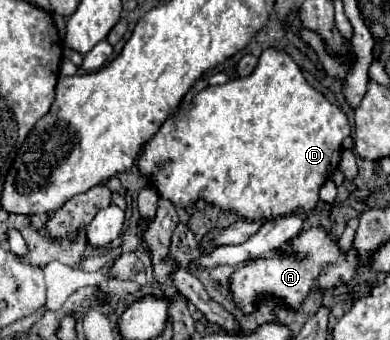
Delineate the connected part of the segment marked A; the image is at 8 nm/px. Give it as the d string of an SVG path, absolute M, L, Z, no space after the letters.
M312 227L308 231L302 231L290 241L290 245L292 245L290 255L260 257L240 267L232 275L232 295L234 295L234 301L244 309L244 313L254 311L256 299L260 295L274 295L280 301L284 301L288 307L296 309L314 287L326 289L326 287L338 287L346 281L352 281L356 275L356 269L360 267L356 249L344 255L338 249L336 241L330 239L322 227Z

